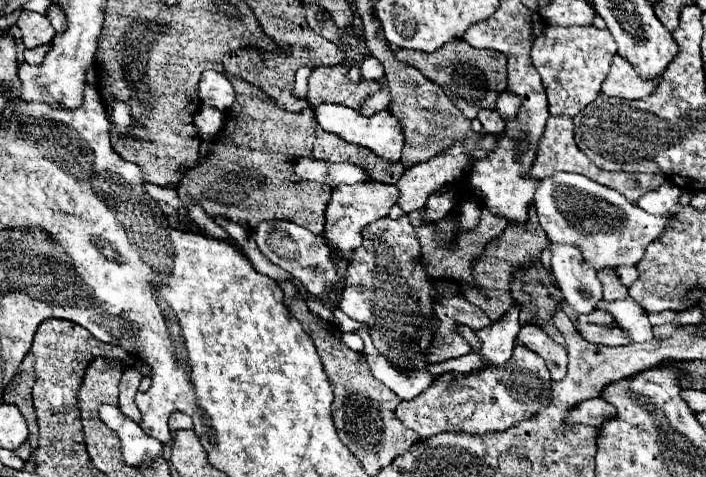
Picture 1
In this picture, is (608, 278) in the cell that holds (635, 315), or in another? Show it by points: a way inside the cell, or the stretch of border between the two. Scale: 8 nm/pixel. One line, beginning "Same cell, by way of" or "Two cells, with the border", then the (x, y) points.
Two cells, with the border (603, 300), (607, 302), (612, 302), (627, 299), (629, 296)

